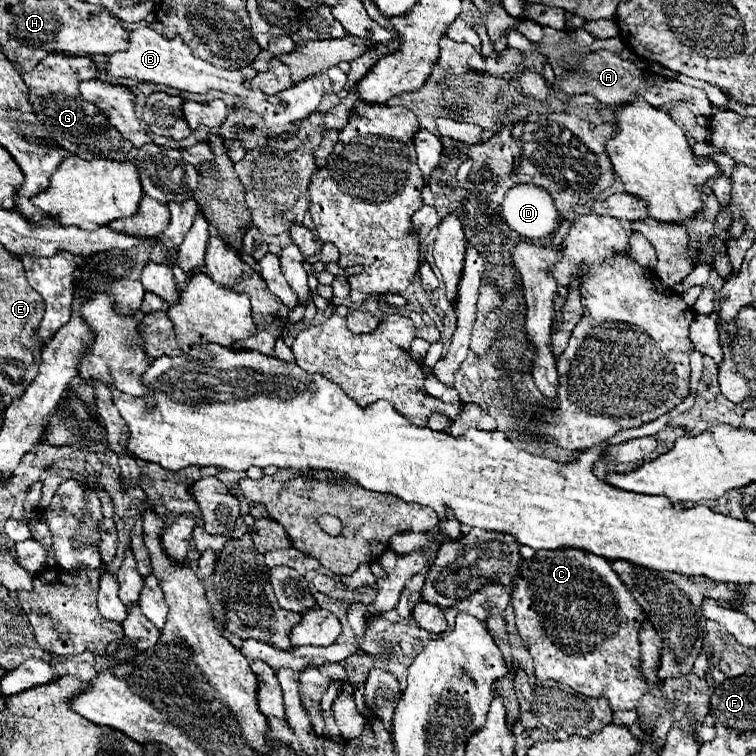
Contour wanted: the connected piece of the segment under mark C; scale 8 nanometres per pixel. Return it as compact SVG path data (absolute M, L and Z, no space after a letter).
M543 549L521 563L513 585L515 625L533 657L535 679L553 679L591 699L605 697L613 711L635 709L647 691L639 673L639 621L645 615L609 561L581 549Z

